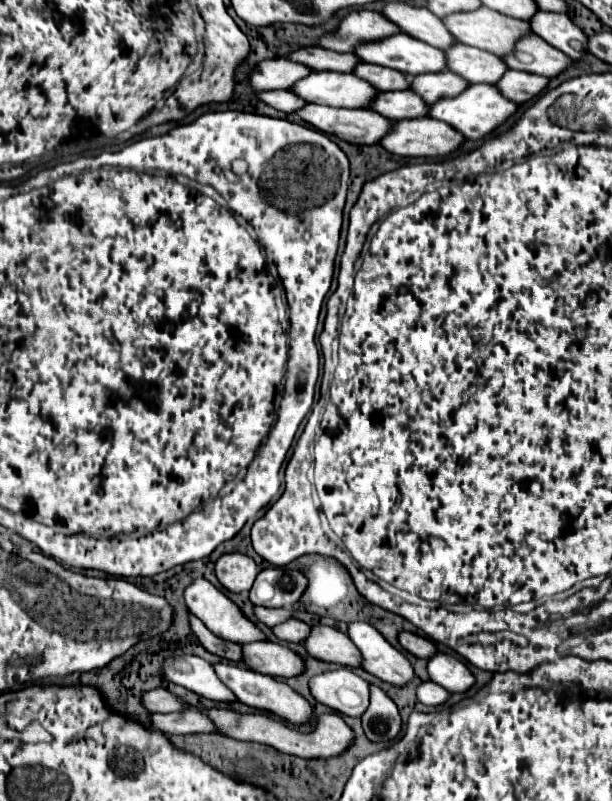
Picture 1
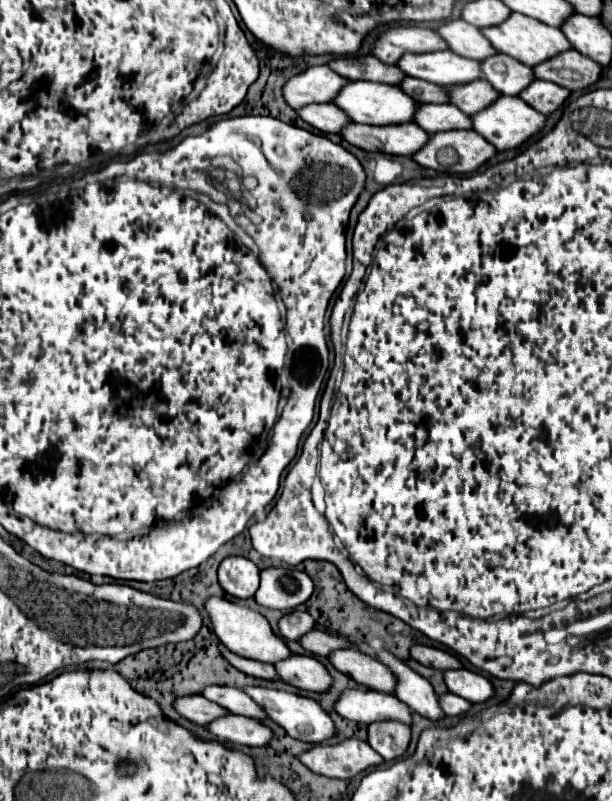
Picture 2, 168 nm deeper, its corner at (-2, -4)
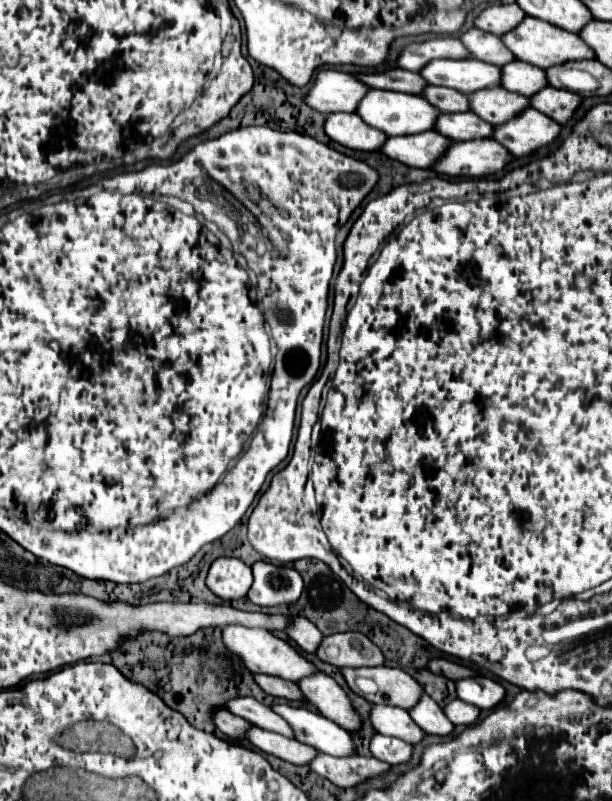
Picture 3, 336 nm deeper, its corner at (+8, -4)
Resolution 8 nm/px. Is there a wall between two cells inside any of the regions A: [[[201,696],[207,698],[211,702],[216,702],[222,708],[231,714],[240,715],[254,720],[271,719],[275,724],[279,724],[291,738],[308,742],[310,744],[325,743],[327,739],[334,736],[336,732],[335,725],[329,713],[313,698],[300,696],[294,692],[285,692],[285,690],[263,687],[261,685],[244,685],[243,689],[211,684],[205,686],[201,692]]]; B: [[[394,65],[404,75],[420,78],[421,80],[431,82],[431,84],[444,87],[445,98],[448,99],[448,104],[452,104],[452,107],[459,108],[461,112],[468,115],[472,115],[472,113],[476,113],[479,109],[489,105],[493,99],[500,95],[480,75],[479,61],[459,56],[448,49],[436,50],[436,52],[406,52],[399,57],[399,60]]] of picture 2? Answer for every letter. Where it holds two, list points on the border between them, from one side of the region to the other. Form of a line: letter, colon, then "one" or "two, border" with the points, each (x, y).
A: two, border (242, 691), (263, 710), (267, 717)
B: two, border (481, 77), (462, 82), (444, 87)

